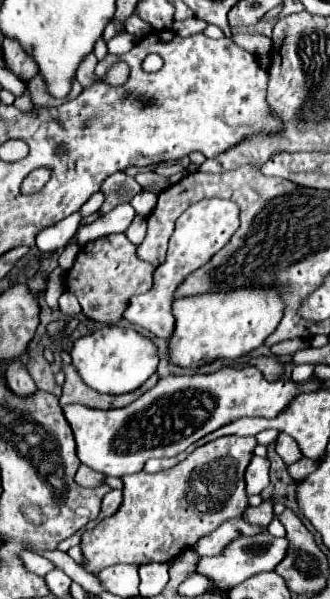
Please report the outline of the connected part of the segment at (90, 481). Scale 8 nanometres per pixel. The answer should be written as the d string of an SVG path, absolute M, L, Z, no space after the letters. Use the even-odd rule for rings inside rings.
M80 464L78 472L76 472L76 482L78 482L80 486L84 486L84 488L96 488L96 486L104 484L104 480L106 480L106 474L94 472L94 470L90 470L86 464Z

